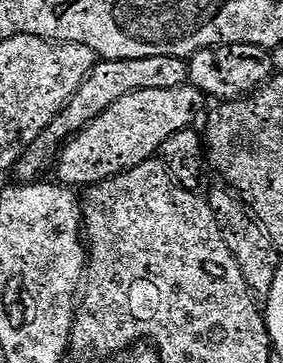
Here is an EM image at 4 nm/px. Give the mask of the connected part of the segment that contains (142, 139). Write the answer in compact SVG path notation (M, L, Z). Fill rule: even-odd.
M189 82L168 90L134 90L119 95L114 105L100 114L106 136L98 138L88 152L82 152L68 162L56 162L57 179L63 185L85 190L140 166L144 161L157 157L163 142L172 138L172 134L194 128L198 115L207 111L206 104L207 97Z

